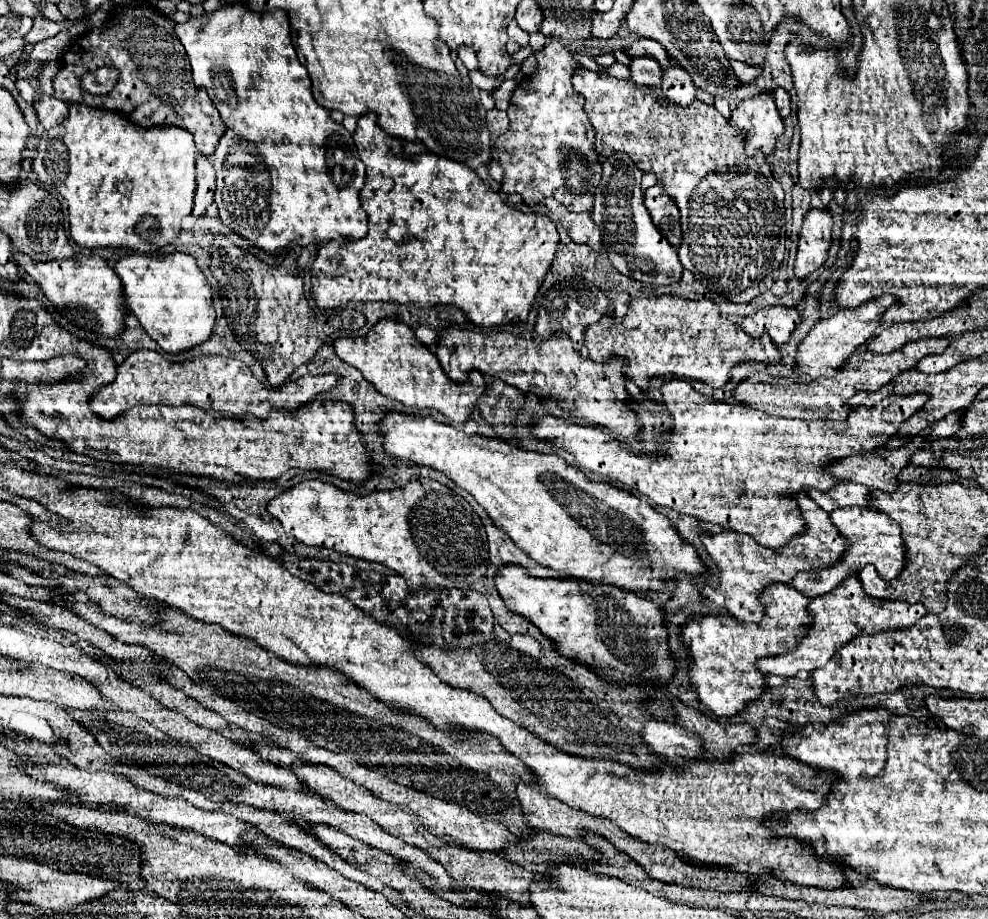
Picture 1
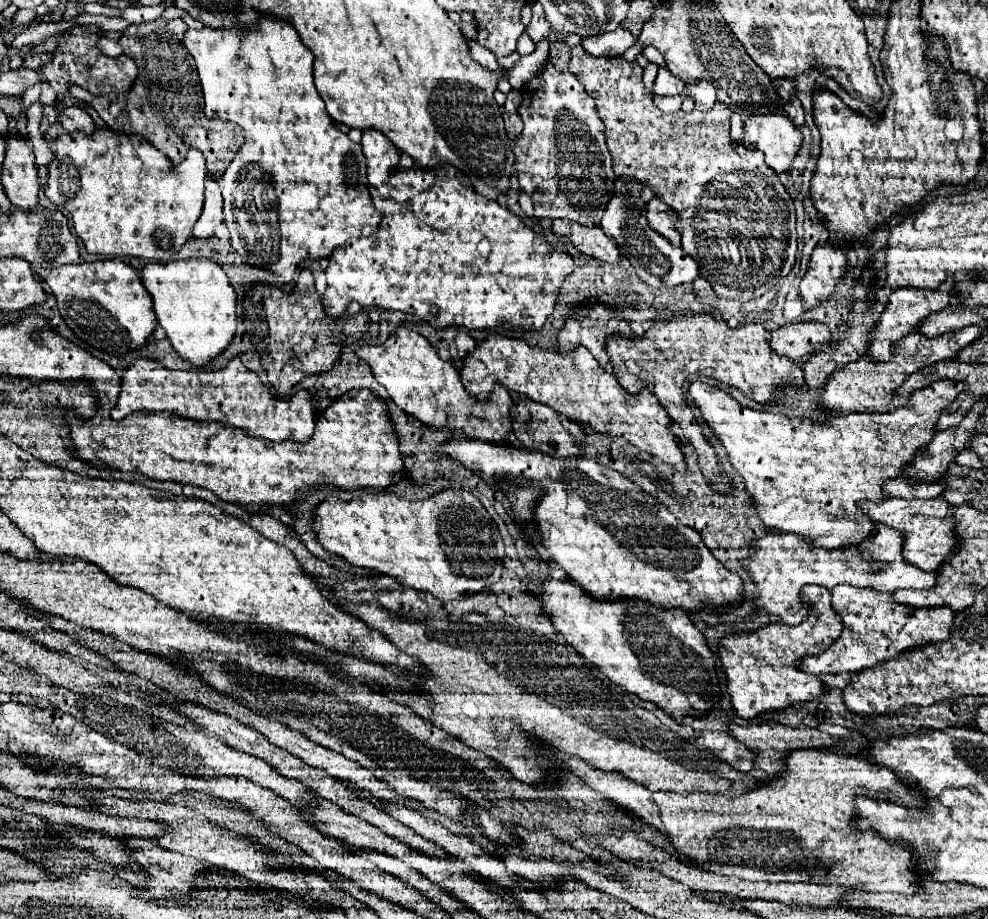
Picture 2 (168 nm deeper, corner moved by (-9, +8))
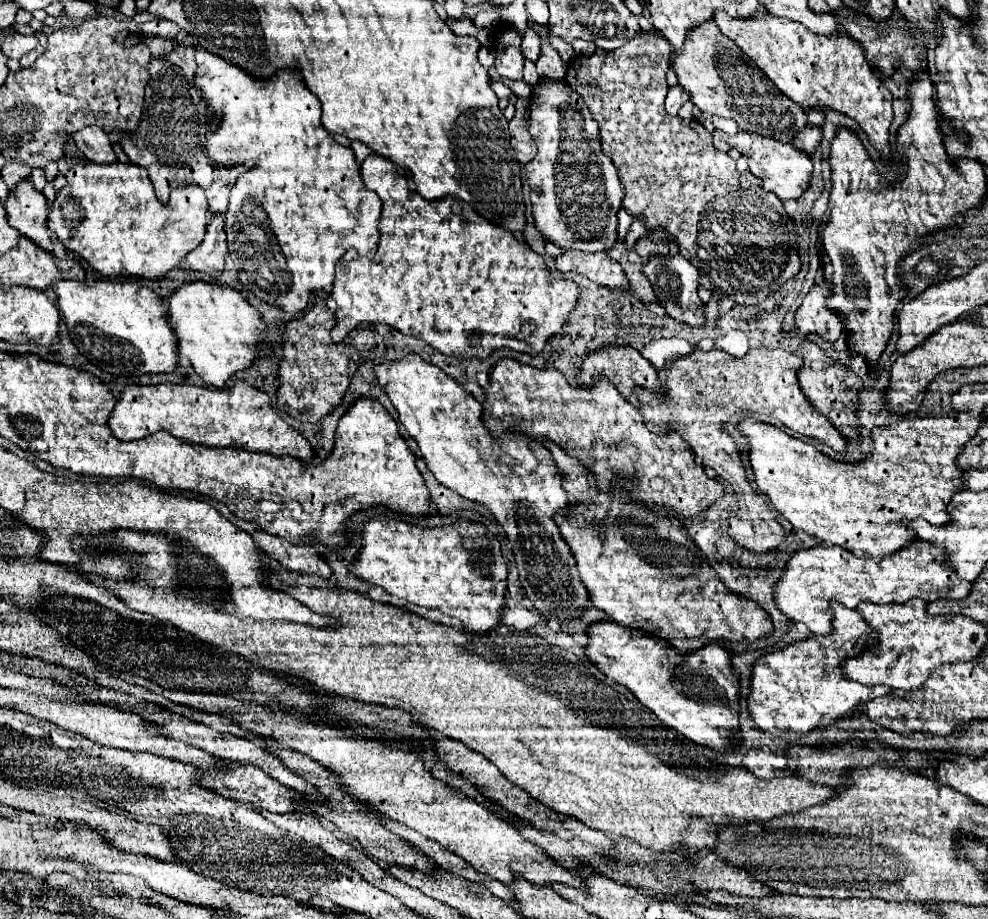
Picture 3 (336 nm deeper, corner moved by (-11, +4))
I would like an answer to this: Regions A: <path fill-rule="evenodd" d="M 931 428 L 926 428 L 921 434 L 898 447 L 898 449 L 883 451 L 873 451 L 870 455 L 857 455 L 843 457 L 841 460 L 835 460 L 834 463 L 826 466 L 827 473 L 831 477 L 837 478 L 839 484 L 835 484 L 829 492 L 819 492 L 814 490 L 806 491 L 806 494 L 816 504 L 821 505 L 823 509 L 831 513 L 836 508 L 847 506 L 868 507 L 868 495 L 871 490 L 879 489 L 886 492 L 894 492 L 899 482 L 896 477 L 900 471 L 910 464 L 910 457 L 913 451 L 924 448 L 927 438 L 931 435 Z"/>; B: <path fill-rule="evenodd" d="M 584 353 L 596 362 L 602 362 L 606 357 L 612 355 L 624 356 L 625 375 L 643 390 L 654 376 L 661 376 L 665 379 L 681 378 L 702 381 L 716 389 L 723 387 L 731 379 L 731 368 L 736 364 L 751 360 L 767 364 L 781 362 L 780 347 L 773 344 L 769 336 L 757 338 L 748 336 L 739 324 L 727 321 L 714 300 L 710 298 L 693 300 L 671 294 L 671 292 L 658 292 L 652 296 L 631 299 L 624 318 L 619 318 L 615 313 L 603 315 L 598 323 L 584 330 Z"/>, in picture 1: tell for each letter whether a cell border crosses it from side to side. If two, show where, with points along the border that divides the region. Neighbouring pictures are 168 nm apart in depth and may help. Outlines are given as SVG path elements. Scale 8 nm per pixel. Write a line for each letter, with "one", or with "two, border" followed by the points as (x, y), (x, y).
A: two, border (839, 480), (851, 480), (863, 484), (870, 490)
B: one

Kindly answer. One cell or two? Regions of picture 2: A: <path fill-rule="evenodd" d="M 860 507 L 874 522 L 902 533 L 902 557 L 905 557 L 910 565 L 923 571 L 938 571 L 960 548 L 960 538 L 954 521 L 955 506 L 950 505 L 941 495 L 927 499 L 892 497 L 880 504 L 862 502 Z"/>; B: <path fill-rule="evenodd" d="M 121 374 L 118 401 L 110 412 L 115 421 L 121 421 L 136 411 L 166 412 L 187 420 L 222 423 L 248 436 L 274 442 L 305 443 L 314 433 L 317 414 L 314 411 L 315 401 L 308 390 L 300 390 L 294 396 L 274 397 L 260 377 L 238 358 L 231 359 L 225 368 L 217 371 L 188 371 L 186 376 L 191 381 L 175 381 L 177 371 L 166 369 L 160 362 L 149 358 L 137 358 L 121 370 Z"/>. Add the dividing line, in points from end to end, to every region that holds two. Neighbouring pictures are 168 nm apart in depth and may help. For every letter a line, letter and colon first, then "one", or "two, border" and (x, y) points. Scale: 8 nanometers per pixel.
A: one
B: one

